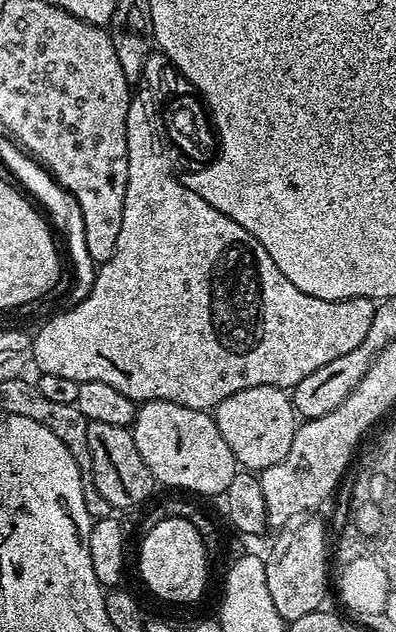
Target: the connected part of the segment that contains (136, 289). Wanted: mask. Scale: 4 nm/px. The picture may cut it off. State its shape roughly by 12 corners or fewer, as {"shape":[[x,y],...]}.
{"shape":[[155,49],[92,289],[43,375],[209,412],[368,337],[170,172],[215,142]]}

